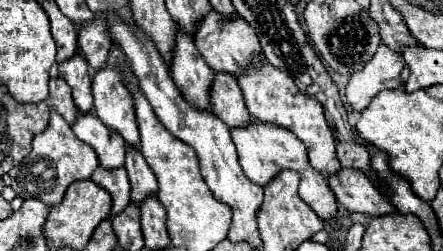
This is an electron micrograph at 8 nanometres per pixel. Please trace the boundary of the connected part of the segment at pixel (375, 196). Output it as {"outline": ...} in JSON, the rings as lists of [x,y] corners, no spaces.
{"outline":[[[344,168],[342,172],[328,178],[332,192],[340,206],[348,208],[348,212],[364,212],[370,216],[392,214],[396,208],[388,202],[388,198],[374,186],[364,172],[356,172],[352,168]]]}

